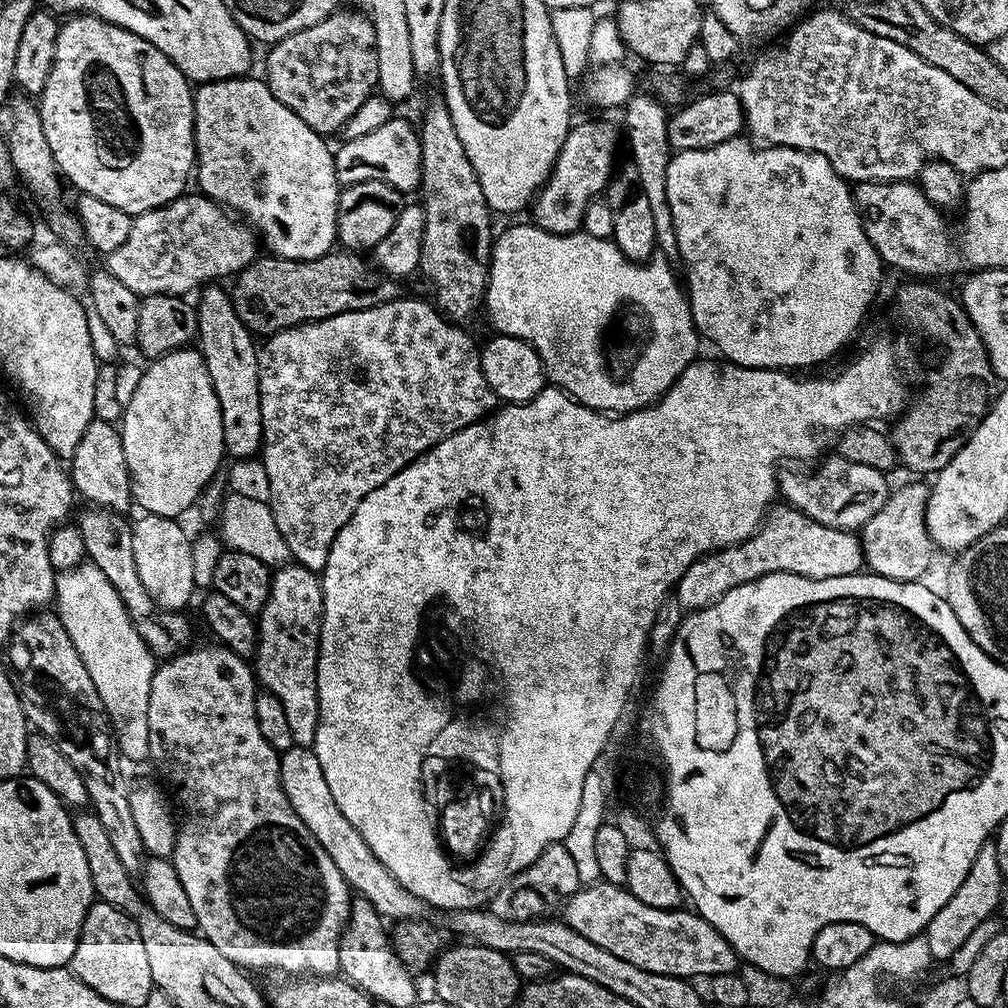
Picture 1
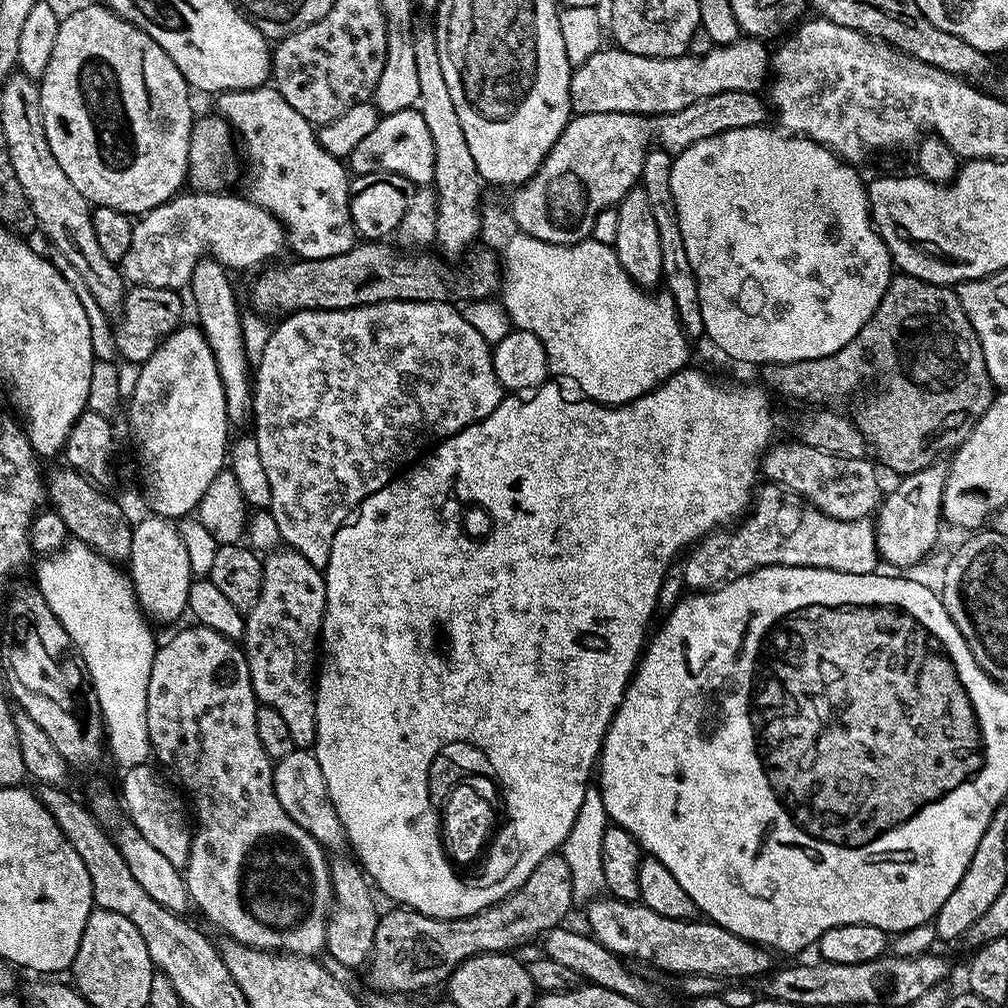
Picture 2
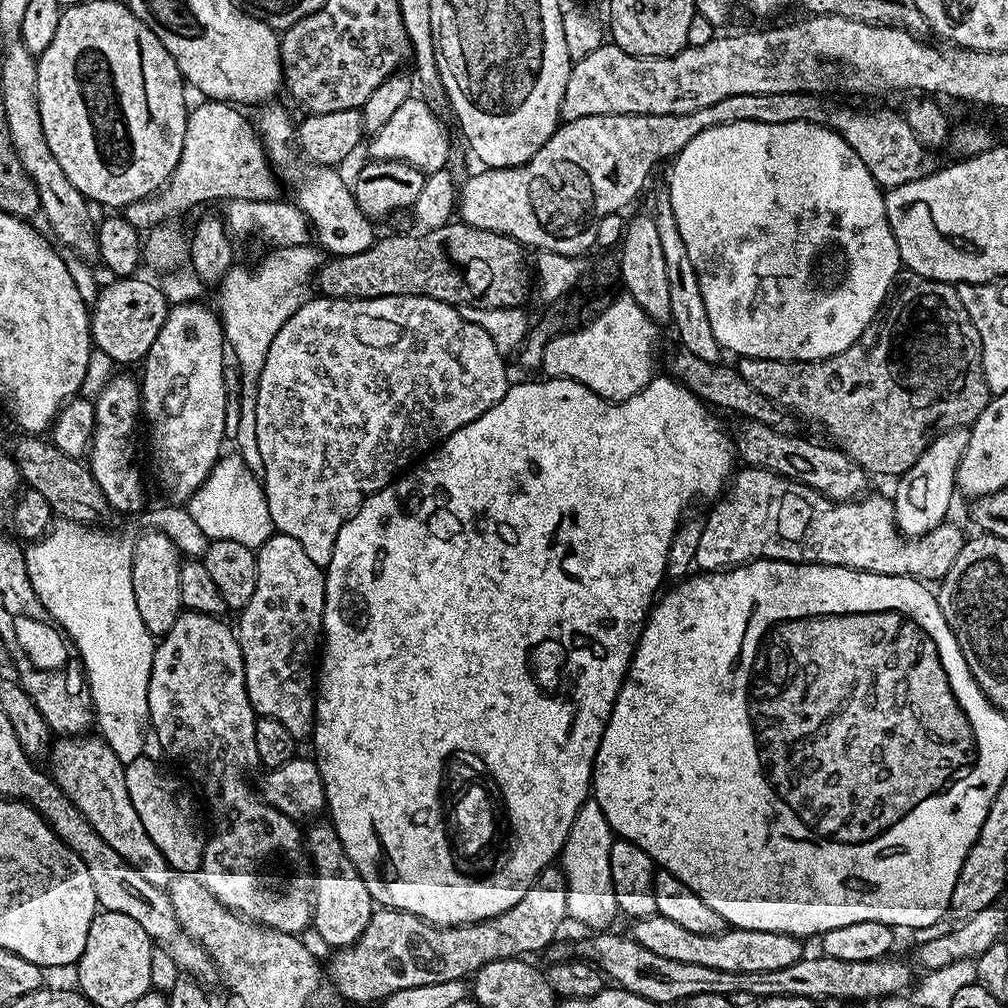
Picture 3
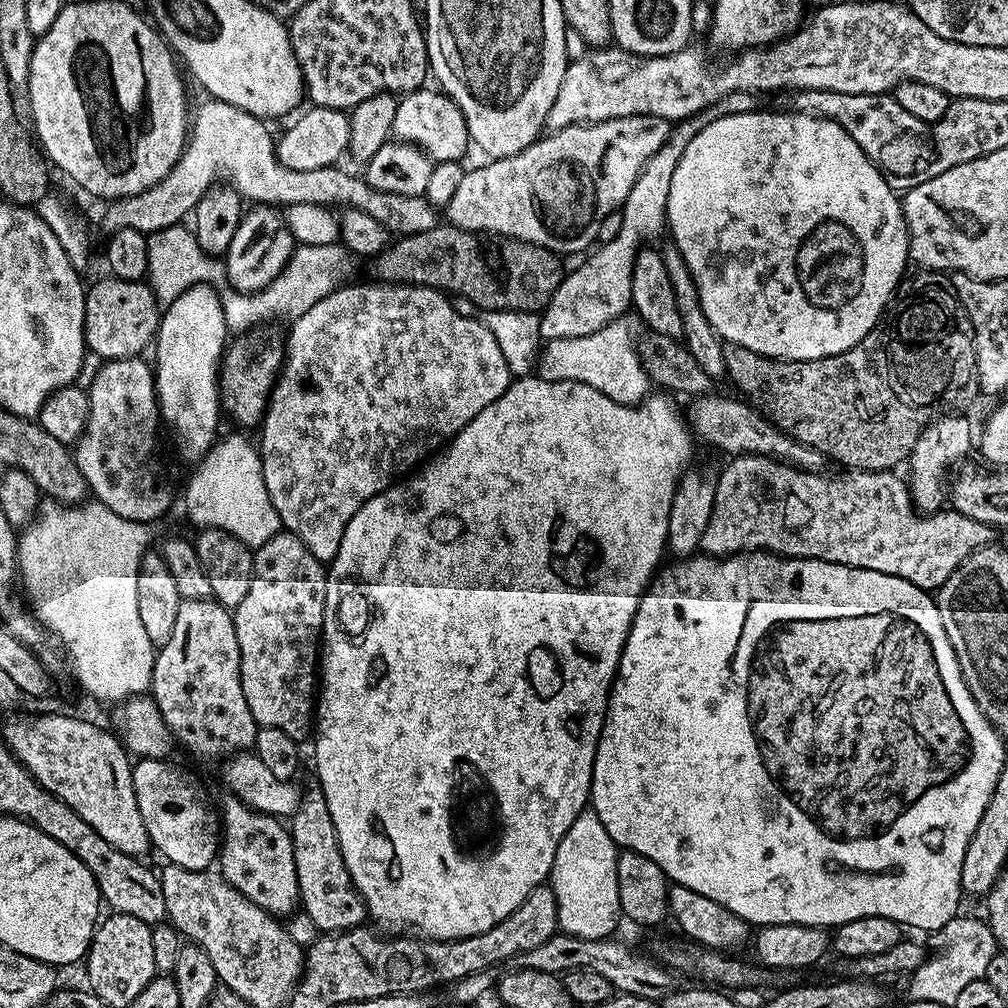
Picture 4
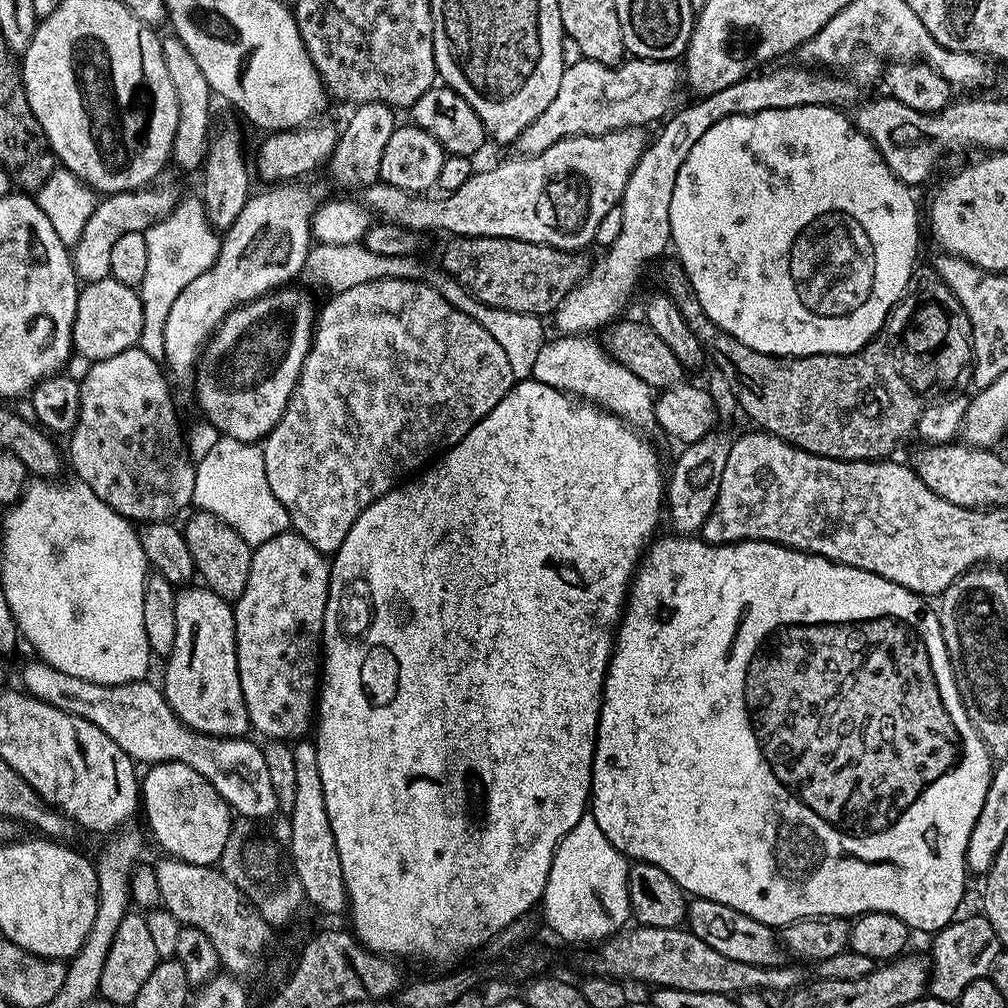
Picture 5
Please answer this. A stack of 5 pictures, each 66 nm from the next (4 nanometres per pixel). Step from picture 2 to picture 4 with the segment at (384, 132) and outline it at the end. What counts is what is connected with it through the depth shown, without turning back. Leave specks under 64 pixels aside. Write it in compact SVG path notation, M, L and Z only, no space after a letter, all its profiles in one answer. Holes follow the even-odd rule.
M425 86L416 89L415 92L406 92L399 97L394 114L394 126L392 136L397 141L414 144L426 153L433 162L442 160L465 159L470 141L468 127L462 110L443 91L435 87Z

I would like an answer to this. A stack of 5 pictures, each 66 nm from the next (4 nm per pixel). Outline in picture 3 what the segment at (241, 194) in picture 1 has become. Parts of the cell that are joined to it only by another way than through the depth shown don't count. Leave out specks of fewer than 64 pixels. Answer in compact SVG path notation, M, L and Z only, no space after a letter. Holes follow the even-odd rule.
M265 103L257 111L261 112L254 116L254 123L269 160L276 166L285 163L284 176L288 179L293 194L296 195L294 203L308 219L311 231L314 233L315 243L333 257L362 254L362 250L370 250L370 246L374 243L373 221L362 214L358 202L352 196L351 187L340 181L340 176L336 173L339 171L335 167L305 162L300 158L292 160L298 156L297 125L294 120L292 124L291 114L282 105L276 103Z

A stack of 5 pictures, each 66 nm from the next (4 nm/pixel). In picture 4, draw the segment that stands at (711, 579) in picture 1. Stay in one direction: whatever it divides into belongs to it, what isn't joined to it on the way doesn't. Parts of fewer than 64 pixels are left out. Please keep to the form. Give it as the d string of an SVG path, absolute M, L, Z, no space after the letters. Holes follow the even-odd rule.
M734 456L722 468L722 486L716 489L714 510L710 514L710 526L706 526L706 534L702 534L699 551L710 556L734 556L742 552L774 552L781 556L801 556L804 560L825 560L835 564L845 564L851 568L878 570L882 574L890 574L910 582L925 590L938 590L954 574L960 565L975 548L982 548L993 543L993 529L982 522L974 522L974 518L966 518L966 514L958 514L951 510L941 510L931 514L921 514L912 503L912 493L909 485L895 471L887 472L857 472L855 470L837 471L837 476L824 476L815 472L802 472L799 468L776 460L773 456Z

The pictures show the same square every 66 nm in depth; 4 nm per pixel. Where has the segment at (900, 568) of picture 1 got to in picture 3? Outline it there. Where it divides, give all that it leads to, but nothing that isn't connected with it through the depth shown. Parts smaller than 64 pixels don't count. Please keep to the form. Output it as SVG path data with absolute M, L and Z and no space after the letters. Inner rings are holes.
M951 428L949 432L931 437L922 458L918 458L918 462L914 462L914 466L899 477L897 484L900 485L894 495L896 526L905 537L925 536L949 519L948 511L952 508L952 496L957 495L956 475L968 445L968 433L968 428Z

